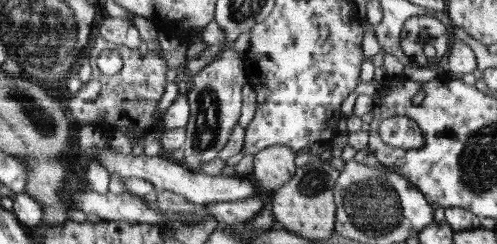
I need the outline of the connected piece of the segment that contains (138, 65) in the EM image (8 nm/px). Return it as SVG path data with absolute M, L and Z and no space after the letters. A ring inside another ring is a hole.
M94 34L89 63L92 67L92 80L82 84L80 90L66 100L66 105L70 106L70 112L76 121L97 125L107 139L113 137L121 128L126 128L126 132L132 137L142 137L142 132L148 132L148 128L153 126L154 108L158 106L168 83L166 59L158 51L152 54L149 50L140 55L138 48L132 50L128 46L115 46L112 42L106 42L100 34ZM113 47L117 48L123 60L123 67L114 75L103 75L96 65L96 58L101 50L107 52Z

